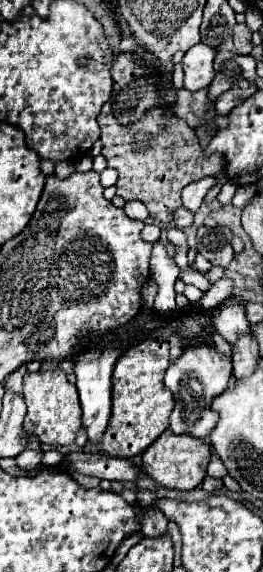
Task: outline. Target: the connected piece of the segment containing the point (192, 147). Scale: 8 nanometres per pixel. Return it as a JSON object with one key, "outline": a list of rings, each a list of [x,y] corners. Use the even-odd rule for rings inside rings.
{"outline":[[[105,103],[99,113],[99,127],[103,141],[101,153],[107,157],[107,165],[119,171],[115,185],[117,195],[125,201],[143,201],[151,219],[161,223],[169,223],[173,219],[173,211],[181,205],[181,191],[185,185],[215,176],[225,165],[224,156],[220,153],[205,157],[195,129],[163,107],[153,107],[153,111],[133,127],[133,131],[125,131],[125,127],[117,123],[111,103]]]}

